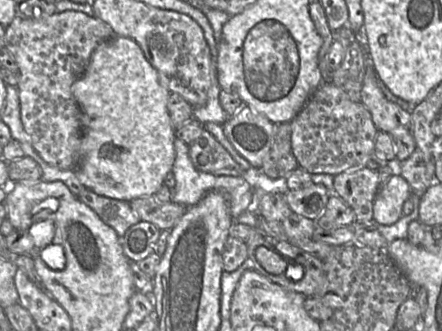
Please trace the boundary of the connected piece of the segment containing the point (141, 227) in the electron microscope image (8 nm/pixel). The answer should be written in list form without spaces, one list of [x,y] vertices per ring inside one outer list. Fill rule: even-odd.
[[[139,221],[121,238],[124,254],[130,261],[140,262],[155,253],[161,230],[154,224]]]

